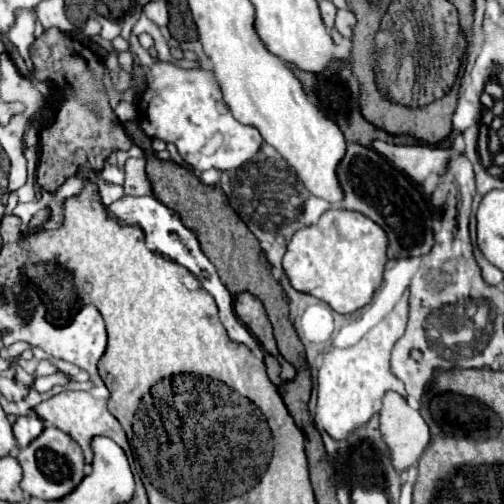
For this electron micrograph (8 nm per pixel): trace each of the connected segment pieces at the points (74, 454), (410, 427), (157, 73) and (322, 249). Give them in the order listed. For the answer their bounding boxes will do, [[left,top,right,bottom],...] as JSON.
[[18,428,84,500],[380,392,431,472],[138,62,262,170],[282,208,388,314]]

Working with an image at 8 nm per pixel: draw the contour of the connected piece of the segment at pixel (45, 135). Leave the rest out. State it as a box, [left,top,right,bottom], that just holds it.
[30,28,132,194]

